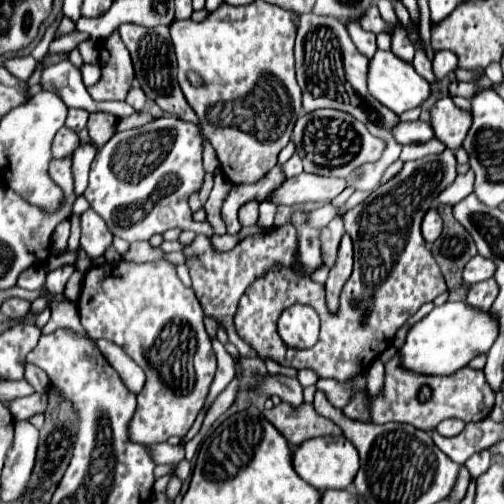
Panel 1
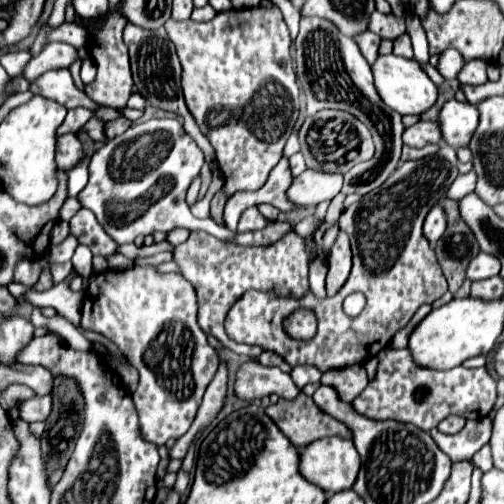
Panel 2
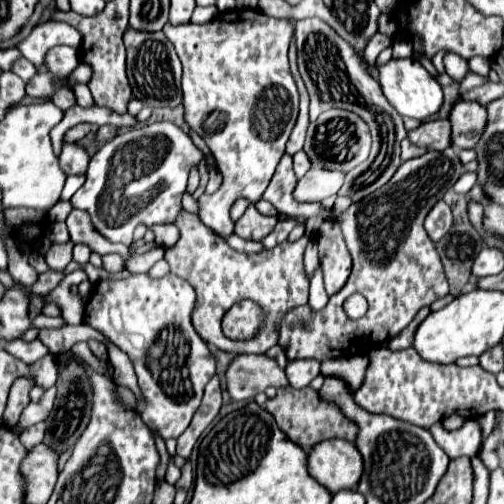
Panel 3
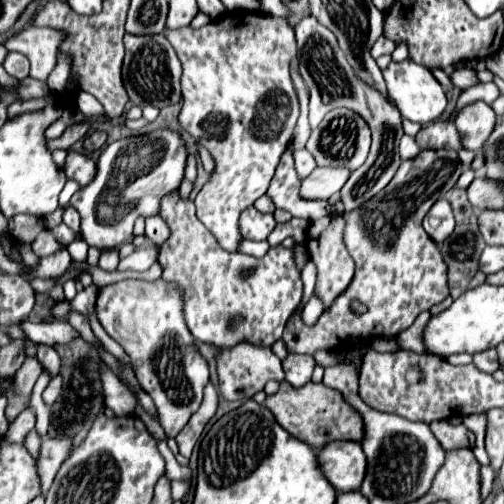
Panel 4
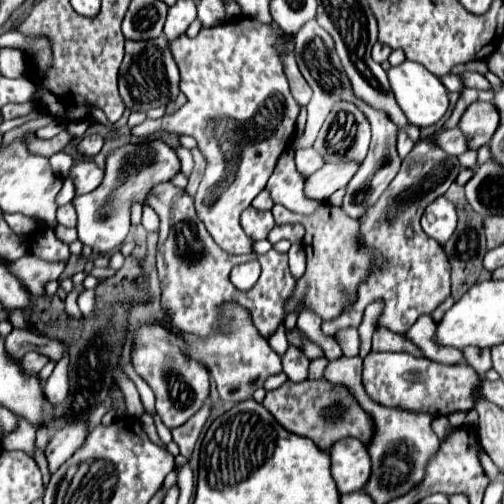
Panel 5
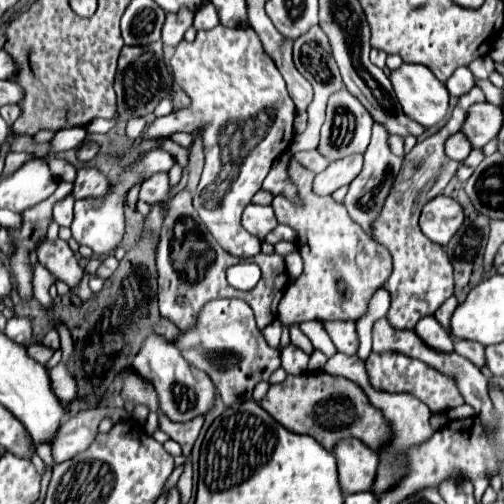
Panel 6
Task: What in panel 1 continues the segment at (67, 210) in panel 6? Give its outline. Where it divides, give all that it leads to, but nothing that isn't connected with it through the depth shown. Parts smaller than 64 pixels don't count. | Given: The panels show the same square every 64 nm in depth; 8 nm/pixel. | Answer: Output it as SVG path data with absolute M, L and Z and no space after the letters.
M86 210L80 214L80 246L88 252L88 256L94 260L96 256L102 256L112 246L112 234L108 232L104 220L96 216L96 212Z

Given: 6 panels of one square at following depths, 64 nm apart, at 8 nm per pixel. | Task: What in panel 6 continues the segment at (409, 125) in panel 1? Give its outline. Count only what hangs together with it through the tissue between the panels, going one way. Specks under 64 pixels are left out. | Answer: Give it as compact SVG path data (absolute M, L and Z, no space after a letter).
M462 132L454 134L454 136L446 142L446 154L448 154L452 160L460 162L460 164L468 158L470 152L472 152L472 144L470 144L470 140L468 140Z

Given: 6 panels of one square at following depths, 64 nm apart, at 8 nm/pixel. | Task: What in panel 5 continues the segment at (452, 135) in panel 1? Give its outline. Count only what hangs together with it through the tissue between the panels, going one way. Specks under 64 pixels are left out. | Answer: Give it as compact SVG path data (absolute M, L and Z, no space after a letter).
M474 102L462 114L458 128L464 132L468 146L478 150L480 146L492 140L492 134L496 132L498 124L500 124L500 114L492 102Z

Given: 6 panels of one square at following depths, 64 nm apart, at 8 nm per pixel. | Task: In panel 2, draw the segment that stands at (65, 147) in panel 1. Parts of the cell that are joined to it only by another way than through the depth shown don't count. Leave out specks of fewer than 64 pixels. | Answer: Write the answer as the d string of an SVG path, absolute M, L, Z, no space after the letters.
M64 134L56 142L56 164L60 170L70 172L84 158L84 150L76 134Z

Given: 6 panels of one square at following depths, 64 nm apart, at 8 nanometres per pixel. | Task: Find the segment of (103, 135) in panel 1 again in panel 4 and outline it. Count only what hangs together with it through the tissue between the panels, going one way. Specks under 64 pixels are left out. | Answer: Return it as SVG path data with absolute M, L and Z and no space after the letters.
M84 124L84 126L70 126L70 128L64 130L64 134L60 138L46 140L46 146L48 146L50 152L54 152L54 150L68 150L74 142L78 142L78 140L82 140L86 136L88 128L90 128L88 124Z

